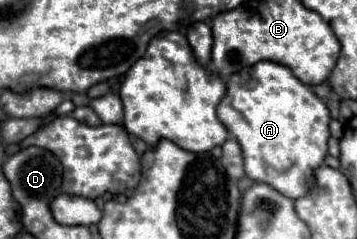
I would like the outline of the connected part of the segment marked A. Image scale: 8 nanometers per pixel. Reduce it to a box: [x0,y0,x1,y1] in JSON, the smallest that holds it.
[217,61,331,199]

